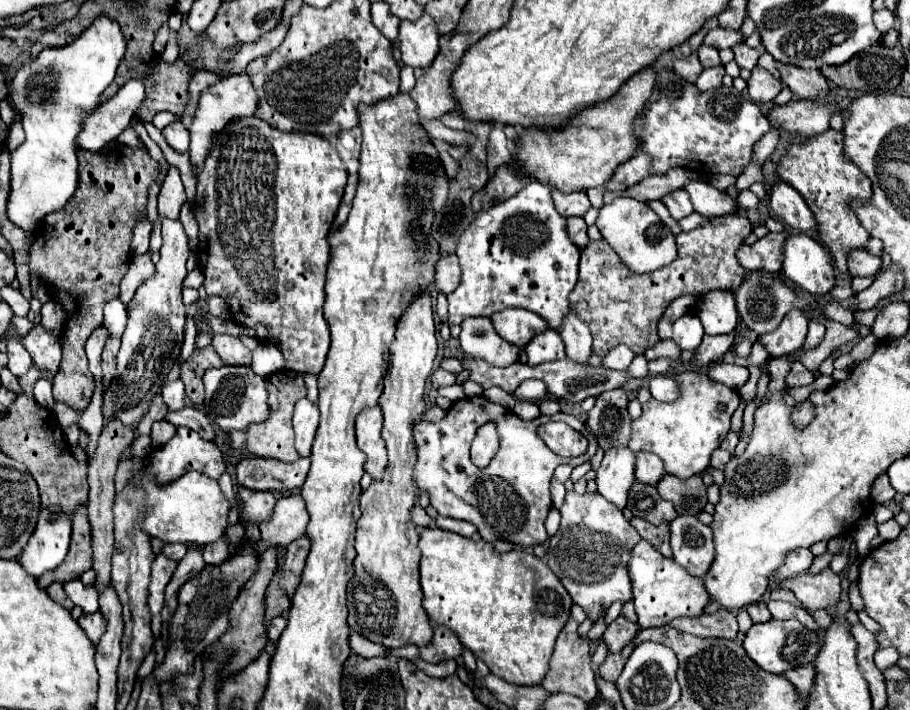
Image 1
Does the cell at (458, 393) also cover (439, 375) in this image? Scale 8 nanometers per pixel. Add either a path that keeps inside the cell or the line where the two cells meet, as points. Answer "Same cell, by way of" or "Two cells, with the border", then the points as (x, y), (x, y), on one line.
Two cells, with the border (437, 391), (442, 387), (452, 386), (454, 384), (460, 383)

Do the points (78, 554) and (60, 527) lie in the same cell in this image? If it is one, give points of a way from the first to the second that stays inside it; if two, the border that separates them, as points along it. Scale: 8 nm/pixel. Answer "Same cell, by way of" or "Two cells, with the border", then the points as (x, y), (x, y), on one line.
Two cells, with the border (37, 579), (42, 574), (57, 568), (66, 559), (72, 533), (71, 517)

